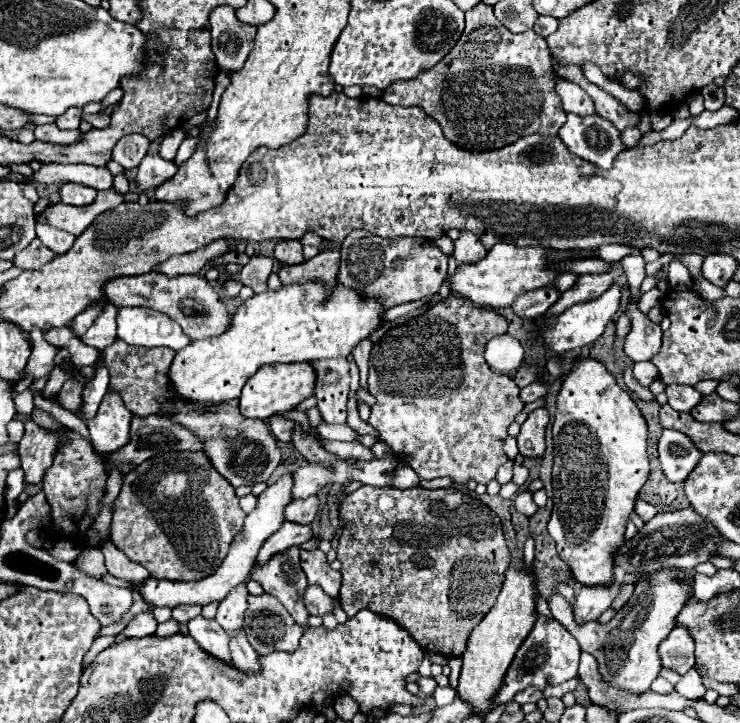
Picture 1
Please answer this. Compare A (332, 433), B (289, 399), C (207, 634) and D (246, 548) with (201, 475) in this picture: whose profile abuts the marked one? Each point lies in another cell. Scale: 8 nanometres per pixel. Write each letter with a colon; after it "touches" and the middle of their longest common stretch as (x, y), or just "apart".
A: apart
B: apart
C: apart
D: touches (210, 573)

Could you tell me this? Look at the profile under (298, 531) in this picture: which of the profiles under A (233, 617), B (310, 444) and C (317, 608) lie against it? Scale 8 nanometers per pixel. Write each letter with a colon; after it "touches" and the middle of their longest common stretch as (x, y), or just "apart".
A: apart
B: apart
C: apart

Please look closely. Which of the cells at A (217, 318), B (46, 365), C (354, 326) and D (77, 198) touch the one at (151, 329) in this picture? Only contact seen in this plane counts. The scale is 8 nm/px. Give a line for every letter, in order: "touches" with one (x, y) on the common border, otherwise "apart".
A: touches (163, 313)
B: apart
C: touches (184, 347)
D: apart

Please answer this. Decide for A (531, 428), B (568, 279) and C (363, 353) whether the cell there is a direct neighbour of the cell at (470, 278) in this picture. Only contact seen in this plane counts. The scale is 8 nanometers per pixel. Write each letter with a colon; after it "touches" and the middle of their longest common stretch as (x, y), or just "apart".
A: apart
B: touches (555, 277)
C: apart

